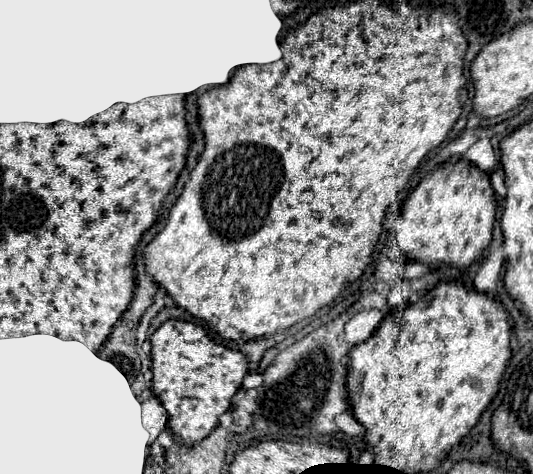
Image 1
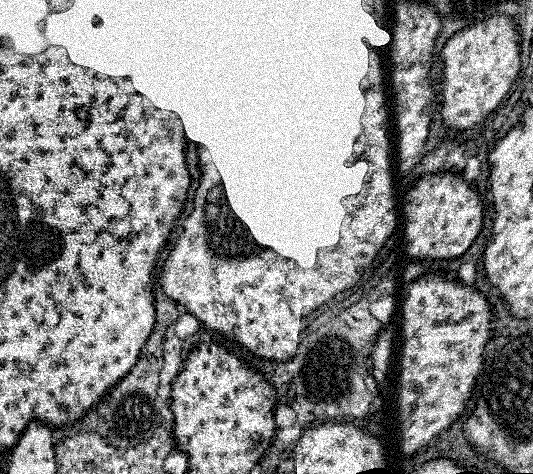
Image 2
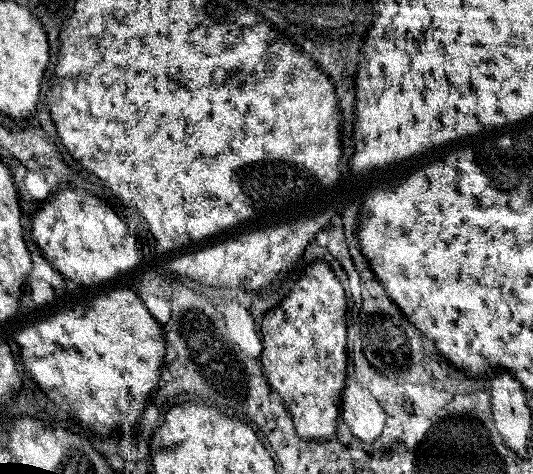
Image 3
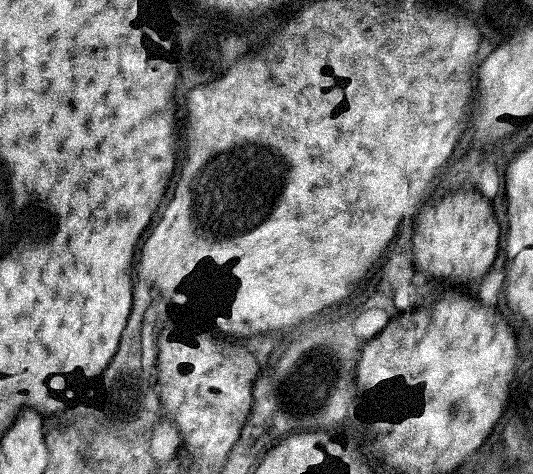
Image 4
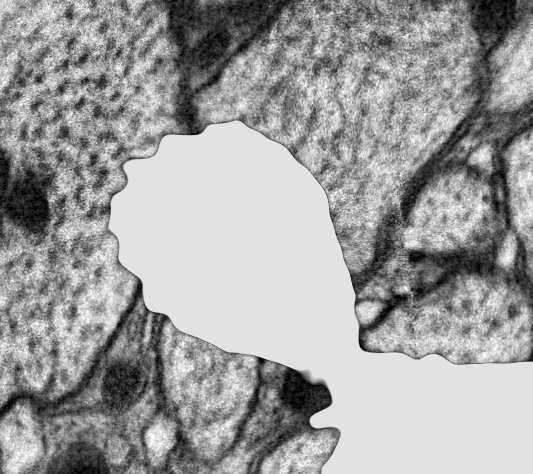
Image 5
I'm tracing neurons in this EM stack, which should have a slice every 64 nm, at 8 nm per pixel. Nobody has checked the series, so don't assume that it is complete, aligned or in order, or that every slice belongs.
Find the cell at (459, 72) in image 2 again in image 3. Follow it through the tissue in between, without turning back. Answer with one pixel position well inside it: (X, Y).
(9, 48)

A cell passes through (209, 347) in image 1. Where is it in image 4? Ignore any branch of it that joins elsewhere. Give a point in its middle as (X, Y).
(205, 378)

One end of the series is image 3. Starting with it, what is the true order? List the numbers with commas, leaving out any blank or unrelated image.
3, 5, 1, 4, 2

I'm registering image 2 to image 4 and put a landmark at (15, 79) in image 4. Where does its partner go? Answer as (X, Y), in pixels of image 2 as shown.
(36, 92)

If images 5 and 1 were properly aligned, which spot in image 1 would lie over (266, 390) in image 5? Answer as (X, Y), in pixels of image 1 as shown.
(246, 394)

